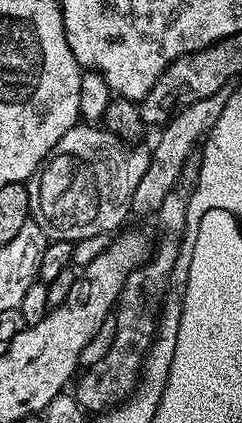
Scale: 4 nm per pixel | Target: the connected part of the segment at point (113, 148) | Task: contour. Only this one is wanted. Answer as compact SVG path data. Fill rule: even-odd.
M80 123L72 127L57 143L55 152L43 162L38 174L39 190L33 193L33 209L51 241L76 243L91 236L111 235L129 217L131 197L137 191L142 176L150 165L151 154L143 147L132 147L120 141L106 128L91 123Z

